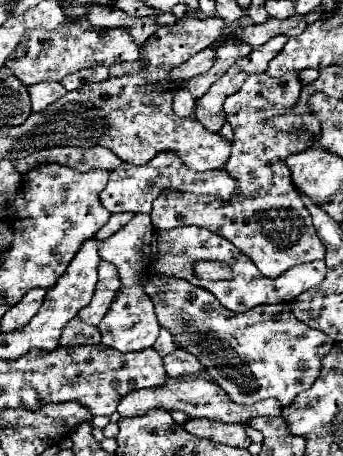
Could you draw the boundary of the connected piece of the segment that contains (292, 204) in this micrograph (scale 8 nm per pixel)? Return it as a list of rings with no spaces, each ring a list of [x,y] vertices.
[[[266,72],[248,76],[248,80],[242,84],[242,88],[228,96],[224,102],[224,112],[226,112],[226,120],[232,124],[234,130],[234,140],[232,140],[232,156],[226,164],[226,170],[230,176],[238,178],[238,188],[236,188],[236,196],[232,196],[232,200],[228,204],[224,204],[222,200],[214,200],[214,196],[188,196],[182,192],[162,192],[154,204],[152,204],[152,224],[158,230],[168,230],[168,228],[176,228],[176,226],[202,226],[208,228],[214,234],[220,234],[222,238],[230,240],[236,248],[240,248],[256,266],[258,270],[268,276],[268,278],[278,278],[280,274],[284,274],[288,268],[296,266],[296,264],[304,264],[304,262],[314,262],[314,260],[322,260],[326,256],[326,246],[320,242],[320,238],[316,236],[316,230],[312,226],[312,216],[308,214],[308,210],[304,208],[300,194],[294,190],[292,180],[290,180],[290,172],[288,166],[284,164],[284,158],[290,154],[296,154],[304,148],[312,146],[312,136],[308,132],[302,130],[290,130],[290,132],[276,132],[264,124],[260,124],[260,110],[264,110],[264,116],[276,116],[276,114],[284,114],[288,112],[290,106],[296,104],[296,98],[302,90],[298,72],[288,72],[280,78],[272,78]]]

